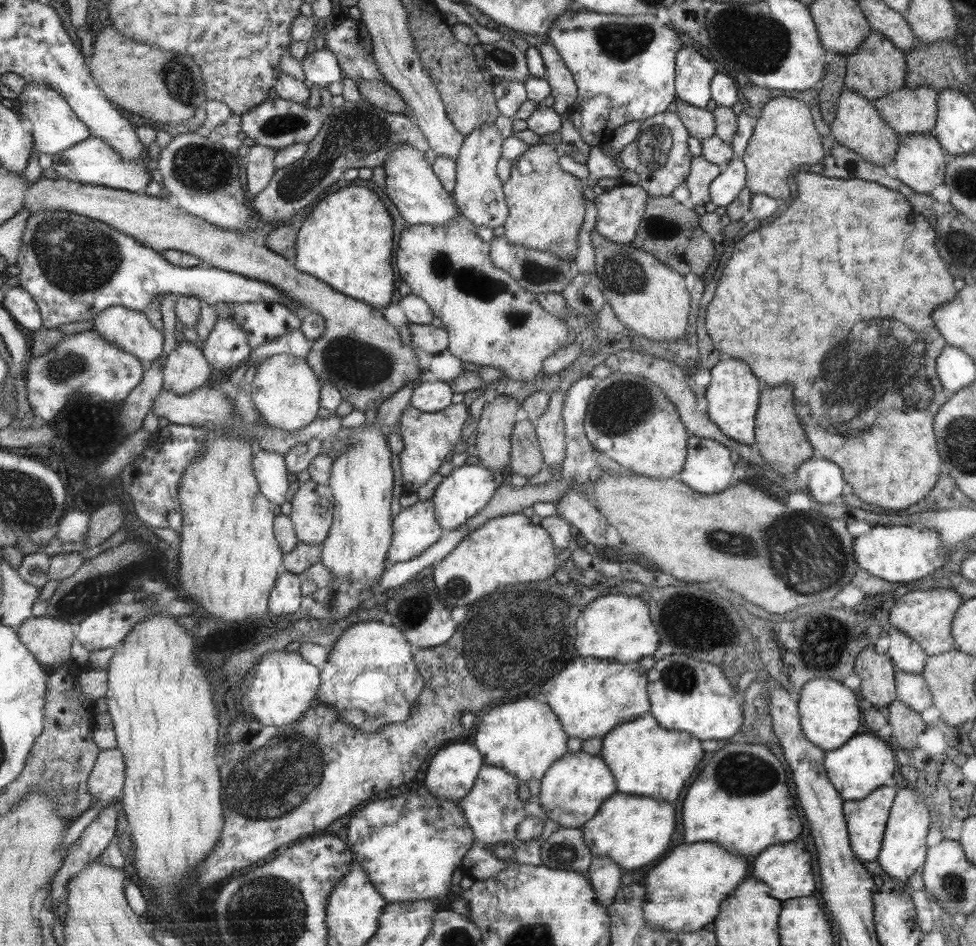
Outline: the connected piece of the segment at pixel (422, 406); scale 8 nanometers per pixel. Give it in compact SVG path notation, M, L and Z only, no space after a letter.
M428 378L413 389L409 404L421 412L437 412L451 404L451 395L451 389L446 382Z

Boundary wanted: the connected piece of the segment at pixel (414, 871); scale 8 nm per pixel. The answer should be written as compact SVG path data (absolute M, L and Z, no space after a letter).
M425 788L401 794L401 806L397 806L397 798L367 803L350 818L346 830L352 856L366 870L370 881L386 898L387 904L435 899L435 896L439 896L450 885L449 878L453 870L461 864L464 854L473 846L472 828L463 818L457 803L437 798Z

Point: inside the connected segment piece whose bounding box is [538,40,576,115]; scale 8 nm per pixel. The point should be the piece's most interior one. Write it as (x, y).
(563, 89)

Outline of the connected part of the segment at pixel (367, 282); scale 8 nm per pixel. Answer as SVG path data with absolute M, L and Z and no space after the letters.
M349 185L327 195L309 213L309 216L297 228L296 247L293 266L305 274L313 275L328 284L332 290L348 295L348 298L360 300L370 307L381 310L386 308L393 296L393 268L389 272L389 256L393 248L393 220L389 218L381 200L367 188Z

